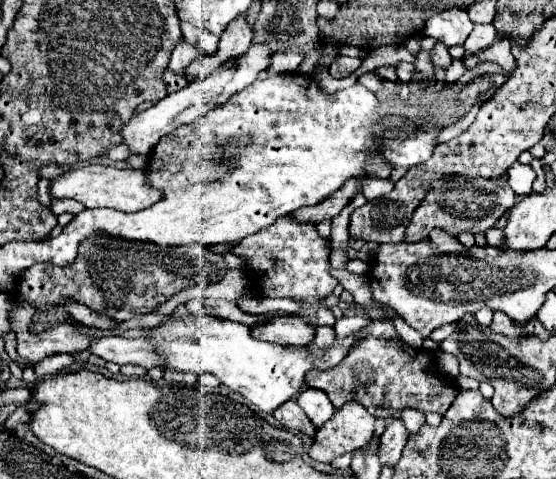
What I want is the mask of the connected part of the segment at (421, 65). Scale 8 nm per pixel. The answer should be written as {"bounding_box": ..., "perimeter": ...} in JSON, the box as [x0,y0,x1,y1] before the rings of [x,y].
{"bounding_box":[414,37,436,80],"perimeter":[[[422,37],[420,43],[422,43],[422,51],[420,51],[420,55],[416,55],[416,61],[414,61],[416,71],[429,80],[436,80],[432,64],[432,47],[434,47],[434,39]]]}

